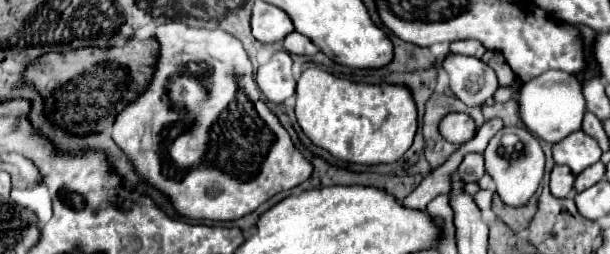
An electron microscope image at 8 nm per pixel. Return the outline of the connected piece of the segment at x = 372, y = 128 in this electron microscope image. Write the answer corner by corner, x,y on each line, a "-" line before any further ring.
315,66
307,68
299,78
295,116
305,136
317,148
325,148
343,162
363,166
397,162
413,144
417,130
417,108
407,88
355,84

